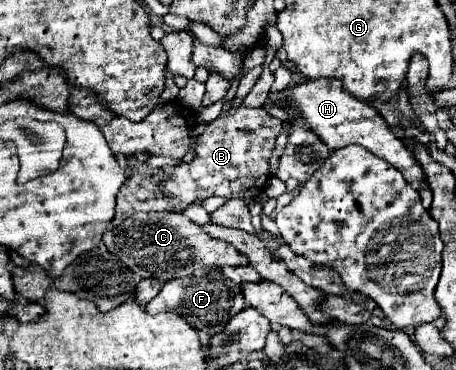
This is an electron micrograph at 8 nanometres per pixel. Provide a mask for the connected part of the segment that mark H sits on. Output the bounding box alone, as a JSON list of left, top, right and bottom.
[286,79,428,191]

